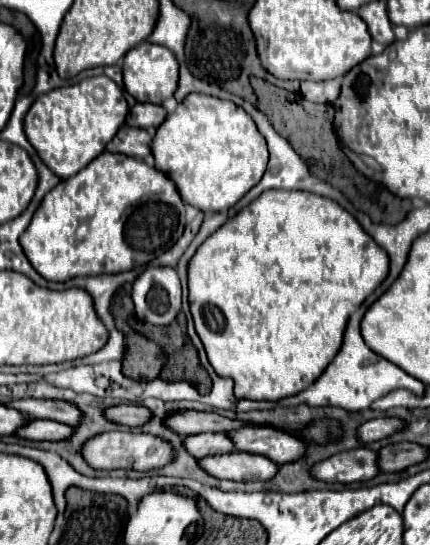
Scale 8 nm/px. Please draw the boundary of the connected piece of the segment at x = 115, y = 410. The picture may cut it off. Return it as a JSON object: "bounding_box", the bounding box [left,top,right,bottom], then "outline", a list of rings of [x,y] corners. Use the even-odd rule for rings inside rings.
{"bounding_box":[105,405,153,427],"outline":[[[117,405],[117,407],[109,407],[105,411],[107,419],[117,423],[117,425],[127,425],[127,427],[141,427],[147,421],[153,419],[153,413],[143,407],[143,405]]]}

